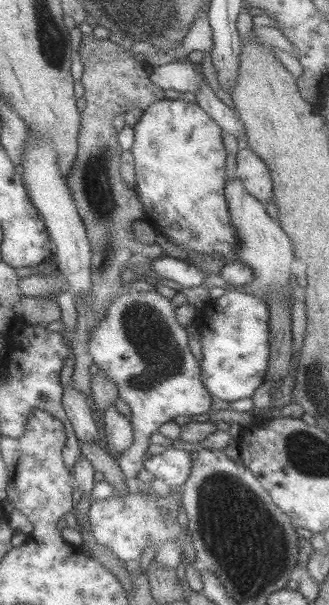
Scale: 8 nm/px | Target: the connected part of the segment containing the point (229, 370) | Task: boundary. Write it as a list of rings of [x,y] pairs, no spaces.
[[[238,289],[225,291],[220,297],[197,309],[193,323],[200,335],[200,378],[213,398],[237,401],[251,397],[261,385],[269,355],[268,321],[268,305],[263,299]]]

